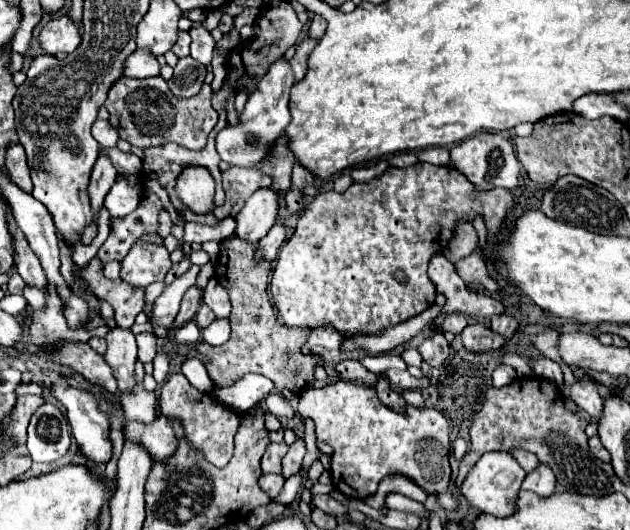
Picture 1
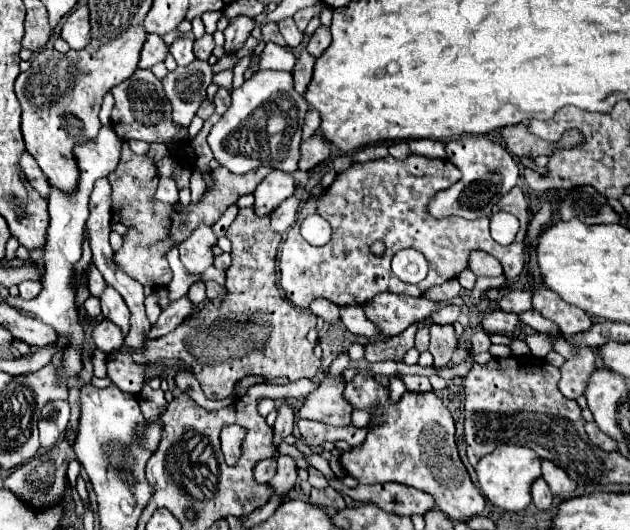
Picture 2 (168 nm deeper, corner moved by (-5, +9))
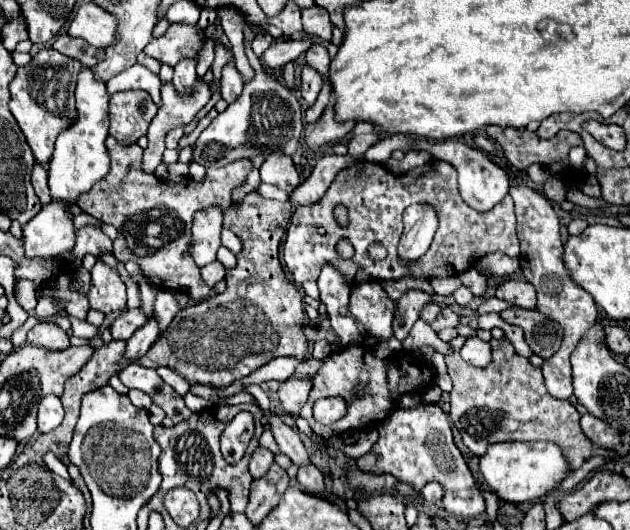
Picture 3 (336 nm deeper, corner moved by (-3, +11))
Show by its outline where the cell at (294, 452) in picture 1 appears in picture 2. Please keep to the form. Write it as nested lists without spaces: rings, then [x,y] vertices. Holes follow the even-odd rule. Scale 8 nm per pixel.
[[[279,456],[277,458],[277,474],[269,482],[273,494],[277,496],[287,496],[289,490],[293,490],[297,482],[297,466],[291,456]]]

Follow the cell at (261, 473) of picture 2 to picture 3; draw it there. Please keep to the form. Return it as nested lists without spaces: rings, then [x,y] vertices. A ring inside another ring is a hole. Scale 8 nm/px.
[[[257,448],[257,450],[253,452],[253,456],[251,456],[251,462],[249,462],[249,472],[251,472],[251,476],[253,476],[255,480],[263,478],[263,476],[269,472],[271,464],[275,462],[273,458],[275,458],[275,454],[273,454],[271,450],[267,450],[267,448]]]

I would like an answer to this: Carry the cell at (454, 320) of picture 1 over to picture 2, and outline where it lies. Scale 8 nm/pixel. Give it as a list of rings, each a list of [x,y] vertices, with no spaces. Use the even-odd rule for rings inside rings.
[[[447,304],[447,306],[441,306],[433,316],[431,316],[431,322],[433,324],[453,324],[459,316],[459,308],[455,304]]]

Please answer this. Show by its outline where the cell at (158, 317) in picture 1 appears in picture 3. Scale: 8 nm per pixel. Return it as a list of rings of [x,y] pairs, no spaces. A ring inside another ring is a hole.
[[[207,208],[195,214],[193,228],[191,228],[191,258],[195,264],[209,264],[215,260],[217,248],[221,246],[219,234],[221,234],[221,210],[219,208]]]

